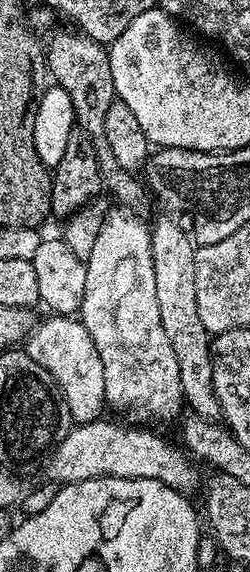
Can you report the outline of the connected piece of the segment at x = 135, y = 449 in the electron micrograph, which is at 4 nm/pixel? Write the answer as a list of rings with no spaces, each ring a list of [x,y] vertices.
[[[97,419],[85,425],[73,424],[66,439],[51,450],[43,476],[61,486],[99,477],[154,479],[181,491],[188,491],[199,483],[200,473],[192,466],[193,458],[183,448],[170,445],[166,438],[148,429],[131,429],[128,425],[115,425],[104,420]]]

